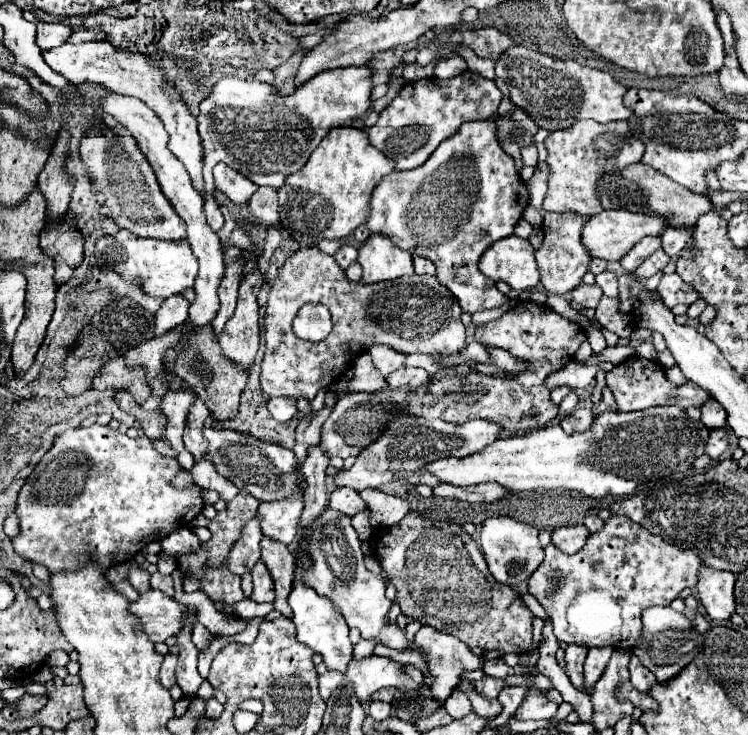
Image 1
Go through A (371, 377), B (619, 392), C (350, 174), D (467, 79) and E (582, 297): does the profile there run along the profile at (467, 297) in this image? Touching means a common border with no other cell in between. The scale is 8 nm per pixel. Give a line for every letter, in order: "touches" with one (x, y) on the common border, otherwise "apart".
A: apart
B: apart
C: touches (372, 194)
D: touches (442, 141)
E: apart

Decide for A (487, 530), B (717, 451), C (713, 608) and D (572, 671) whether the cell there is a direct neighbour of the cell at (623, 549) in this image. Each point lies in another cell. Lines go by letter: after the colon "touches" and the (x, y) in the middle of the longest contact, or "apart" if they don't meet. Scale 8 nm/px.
A: touches (535, 569)
B: apart
C: touches (697, 574)
D: touches (578, 645)

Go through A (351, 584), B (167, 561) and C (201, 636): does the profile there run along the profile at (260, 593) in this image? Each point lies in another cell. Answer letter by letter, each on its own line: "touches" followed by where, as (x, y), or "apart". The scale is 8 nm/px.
A: apart
B: apart
C: apart

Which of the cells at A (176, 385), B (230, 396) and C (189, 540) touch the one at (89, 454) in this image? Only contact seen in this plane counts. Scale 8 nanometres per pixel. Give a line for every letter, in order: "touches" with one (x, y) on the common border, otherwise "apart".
A: touches (179, 464)
B: apart
C: touches (172, 531)

